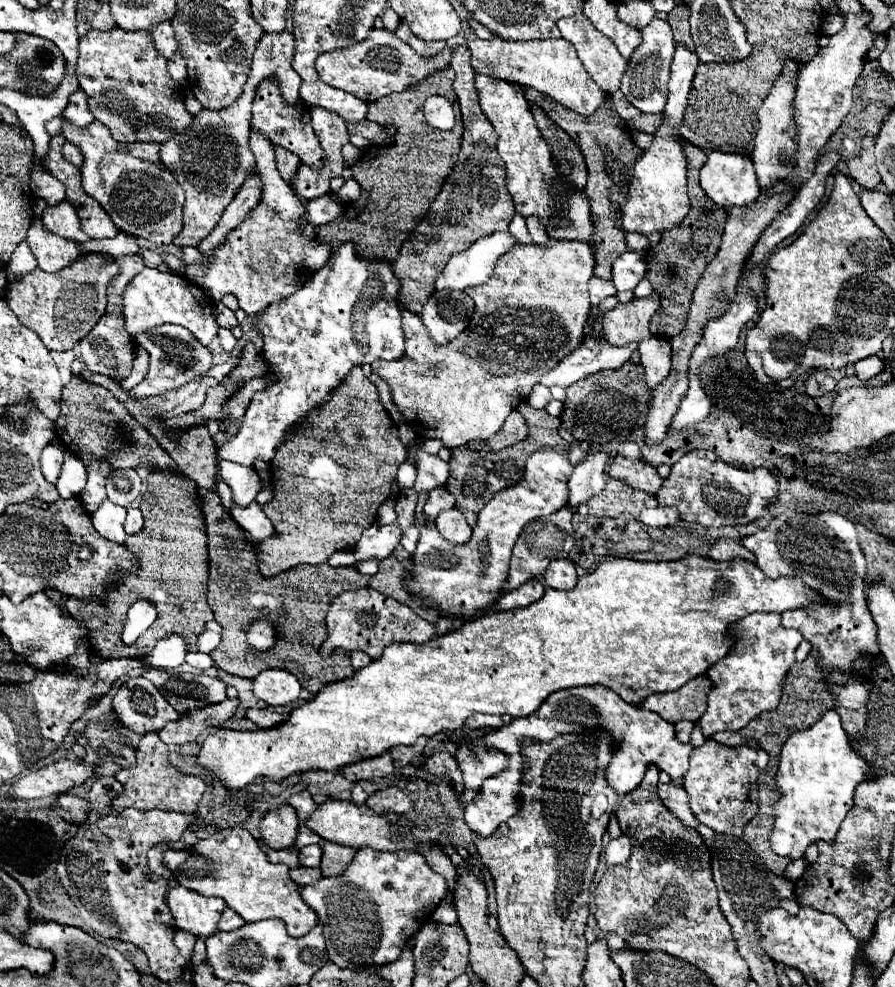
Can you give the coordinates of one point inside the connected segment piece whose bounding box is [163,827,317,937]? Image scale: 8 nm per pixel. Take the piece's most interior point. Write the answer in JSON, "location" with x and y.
{"location":[230,864]}

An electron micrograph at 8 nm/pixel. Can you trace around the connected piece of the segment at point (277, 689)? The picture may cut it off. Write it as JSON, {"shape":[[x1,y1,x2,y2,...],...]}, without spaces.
{"shape":[[269,669,265,673,259,673,253,679,253,683,255,683,253,693,271,707,289,705,299,699,301,685,293,673,281,669]]}

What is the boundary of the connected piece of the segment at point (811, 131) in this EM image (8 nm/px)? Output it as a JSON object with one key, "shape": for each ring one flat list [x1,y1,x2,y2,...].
{"shape":[[863,11,863,15,843,13,843,27,839,33,829,37,829,45,821,47,817,55,803,65,799,73,799,87,795,95,795,117,799,127,799,153,797,153,797,165,793,167,793,173,797,175,795,185,801,185,807,177,811,177,811,163,817,161,819,151,827,143,827,139,839,129,841,119,851,109,851,91,855,87,857,77,863,71,863,65,867,61,867,53,873,47,875,33,867,27,871,23,871,13]]}

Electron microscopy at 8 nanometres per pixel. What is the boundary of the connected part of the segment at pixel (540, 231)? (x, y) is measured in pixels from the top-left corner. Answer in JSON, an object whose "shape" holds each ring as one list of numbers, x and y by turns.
{"shape":[[529,217,527,219,527,229,529,229,529,235,533,239,533,243,539,243,539,245,547,245,549,243,549,231,547,227,541,223,541,219,537,217]]}

